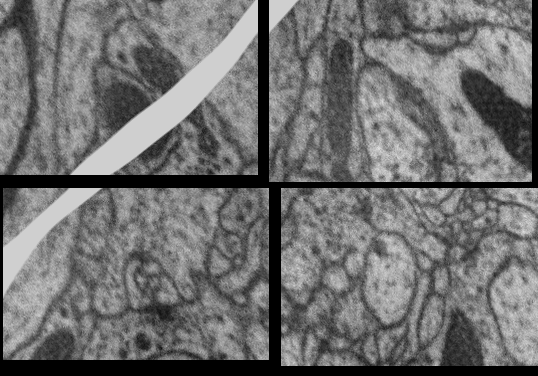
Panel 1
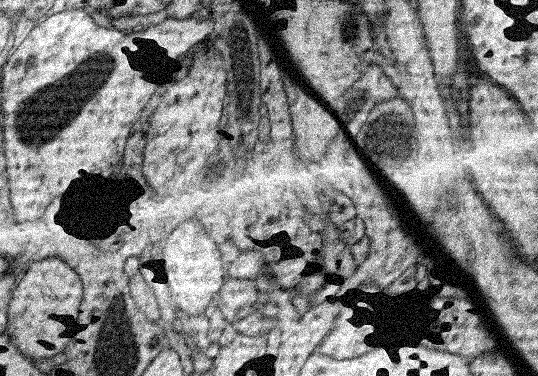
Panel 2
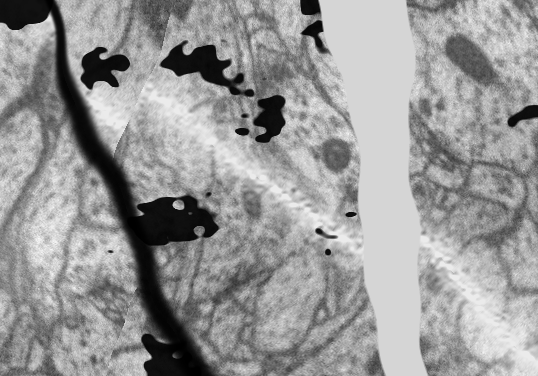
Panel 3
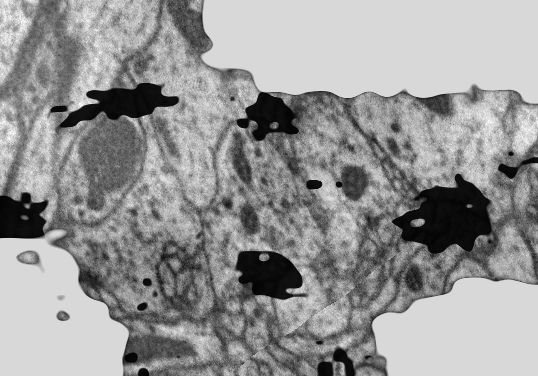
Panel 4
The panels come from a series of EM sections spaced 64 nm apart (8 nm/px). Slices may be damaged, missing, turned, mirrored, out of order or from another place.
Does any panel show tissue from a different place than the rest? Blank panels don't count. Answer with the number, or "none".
none

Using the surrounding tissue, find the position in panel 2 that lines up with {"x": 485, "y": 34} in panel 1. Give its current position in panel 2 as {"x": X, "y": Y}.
{"x": 76, "y": 20}

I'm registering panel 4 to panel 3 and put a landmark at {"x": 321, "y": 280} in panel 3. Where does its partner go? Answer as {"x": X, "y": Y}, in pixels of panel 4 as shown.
{"x": 329, "y": 291}

